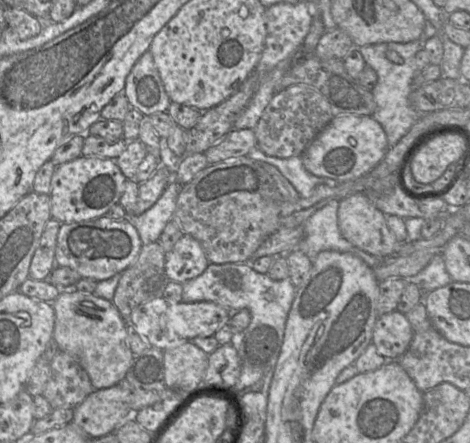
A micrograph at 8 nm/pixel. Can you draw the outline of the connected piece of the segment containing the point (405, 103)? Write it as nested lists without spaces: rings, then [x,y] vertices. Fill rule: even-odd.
[[[426,20],[422,37],[419,40],[407,43],[388,42],[371,44],[358,48],[366,65],[373,68],[378,76],[377,83],[371,90],[377,105],[372,117],[383,127],[389,147],[395,146],[423,114],[415,110],[409,103],[409,95],[412,92],[412,80],[417,72],[422,70],[418,69],[415,63],[415,55],[419,50],[424,49],[424,42],[436,34],[436,28],[431,22]],[[388,50],[396,51],[403,58],[403,63],[398,64],[390,61],[386,57]]]

